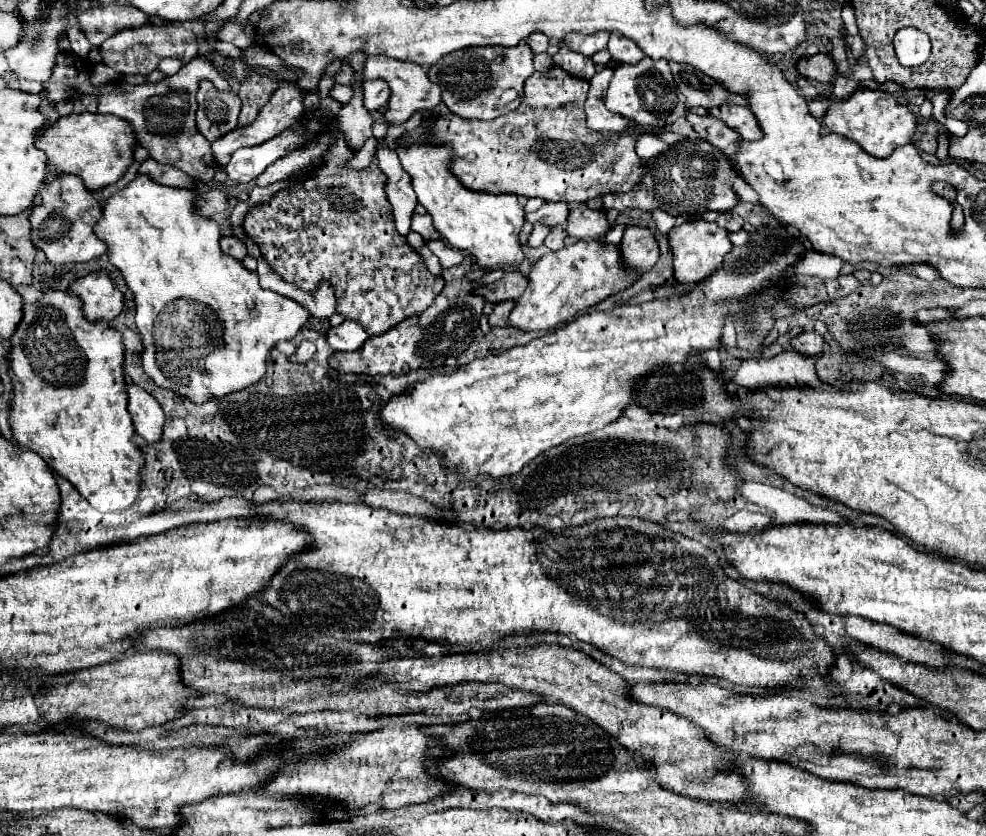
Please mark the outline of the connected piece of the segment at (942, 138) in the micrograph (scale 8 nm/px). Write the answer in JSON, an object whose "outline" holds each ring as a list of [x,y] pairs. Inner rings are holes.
{"outline":[[[944,131],[942,134],[939,133],[937,136],[938,147],[935,155],[938,159],[946,159],[949,156],[949,135],[950,133],[948,131]]]}

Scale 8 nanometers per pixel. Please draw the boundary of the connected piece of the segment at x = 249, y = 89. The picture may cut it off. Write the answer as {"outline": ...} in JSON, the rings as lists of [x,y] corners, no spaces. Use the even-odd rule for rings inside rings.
{"outline":[[[253,73],[251,77],[245,79],[245,83],[239,89],[239,99],[241,99],[241,115],[239,115],[239,125],[249,125],[261,111],[261,107],[269,101],[273,91],[277,89],[277,83],[261,73]]]}

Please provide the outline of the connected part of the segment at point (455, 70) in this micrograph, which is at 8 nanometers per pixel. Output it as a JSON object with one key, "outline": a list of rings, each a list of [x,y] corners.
{"outline":[[[521,41],[515,47],[473,47],[449,53],[427,75],[441,87],[441,99],[451,113],[463,119],[495,119],[519,107],[523,83],[533,71],[533,51],[527,41]]]}

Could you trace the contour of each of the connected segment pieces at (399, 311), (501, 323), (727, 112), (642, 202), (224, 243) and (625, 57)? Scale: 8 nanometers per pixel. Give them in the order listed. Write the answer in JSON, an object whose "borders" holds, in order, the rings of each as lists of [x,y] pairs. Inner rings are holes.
{"borders":[[[[337,141],[311,179],[275,193],[265,205],[251,207],[245,215],[243,229],[259,245],[261,255],[267,259],[271,269],[285,281],[295,283],[303,291],[313,291],[321,281],[329,281],[335,289],[337,313],[349,321],[357,321],[369,337],[373,337],[393,329],[407,317],[423,313],[441,293],[443,279],[431,275],[427,267],[423,269],[417,251],[397,233],[391,205],[385,195],[387,177],[377,169],[377,161],[373,161],[365,171],[345,169],[343,163],[351,157],[353,153],[349,153],[345,141]]],[[[503,301],[503,303],[497,303],[493,313],[489,315],[489,325],[491,327],[507,327],[507,319],[509,319],[509,313],[511,309],[515,307],[513,301]]],[[[721,105],[721,107],[709,109],[709,115],[721,119],[727,127],[737,131],[743,141],[755,141],[761,137],[759,123],[755,121],[755,115],[749,111],[749,107]]],[[[683,139],[675,145],[671,145],[665,153],[651,157],[645,165],[645,175],[627,193],[617,195],[605,195],[603,197],[603,209],[643,209],[643,211],[655,211],[661,209],[673,217],[685,217],[687,221],[701,219],[699,213],[725,213],[737,205],[739,195],[733,189],[735,179],[741,175],[737,165],[721,153],[717,147],[713,147],[707,139]]],[[[231,235],[221,239],[221,251],[223,251],[225,255],[229,255],[229,257],[237,259],[237,261],[243,261],[243,259],[245,259],[245,255],[247,255],[245,243],[243,243],[241,239],[237,239],[237,237],[231,237]]],[[[617,31],[611,33],[607,49],[609,49],[611,57],[619,63],[631,63],[633,65],[633,63],[639,63],[645,57],[635,41],[631,41],[629,37],[625,37],[623,33],[617,33]]]]}

